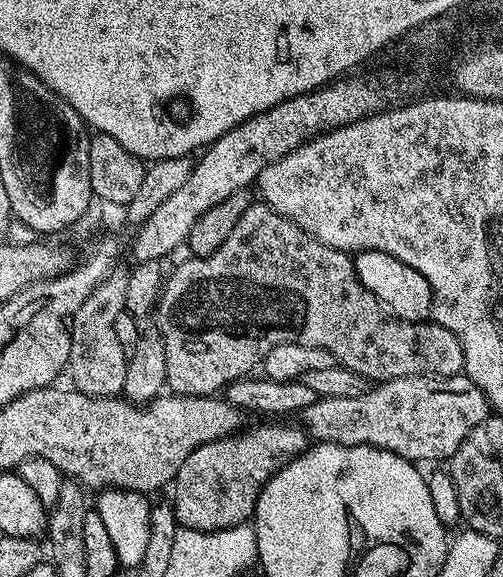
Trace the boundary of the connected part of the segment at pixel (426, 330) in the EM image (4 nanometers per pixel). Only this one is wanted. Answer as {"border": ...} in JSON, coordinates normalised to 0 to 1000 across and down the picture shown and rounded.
{"border":[[[501,350],[495,364],[471,378],[471,392],[463,392],[463,406],[447,412],[447,419],[414,444],[380,444],[350,468],[330,480],[324,510],[312,529],[312,567],[316,584],[324,588],[328,600],[328,641],[332,643],[330,671],[350,686],[417,686],[449,674],[463,659],[485,657],[493,648],[521,633],[527,614],[543,607],[543,600],[567,600],[588,596],[590,600],[630,600],[638,607],[654,607],[662,614],[668,629],[684,638],[702,641],[732,662],[759,662],[781,655],[805,655],[807,652],[909,652],[920,645],[920,608],[909,579],[897,572],[885,572],[885,565],[863,558],[813,558],[771,541],[769,532],[718,489],[718,482],[706,466],[706,452],[692,438],[676,430],[654,426],[630,412],[622,412],[598,392],[590,392],[573,374],[551,371],[533,354]]]}

